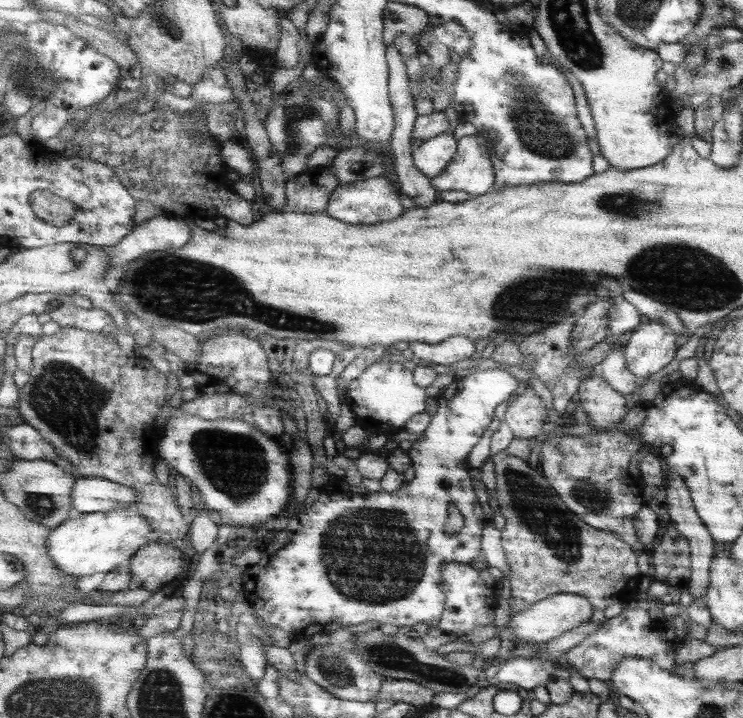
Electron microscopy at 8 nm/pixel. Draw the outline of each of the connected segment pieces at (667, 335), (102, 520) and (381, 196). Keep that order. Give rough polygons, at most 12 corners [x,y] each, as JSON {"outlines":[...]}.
{"outlines":[[[642,322],[622,347],[636,380],[675,357],[676,338],[665,326]],[[134,508],[75,514],[50,555],[77,577],[114,571],[147,546]],[[382,173],[340,184],[326,213],[353,226],[394,220],[404,208]]]}

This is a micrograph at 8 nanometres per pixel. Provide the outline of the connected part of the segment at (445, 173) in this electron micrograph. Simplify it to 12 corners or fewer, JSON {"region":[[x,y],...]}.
{"region":[[483,138],[457,139],[447,166],[429,179],[436,193],[489,191],[493,167]]}

